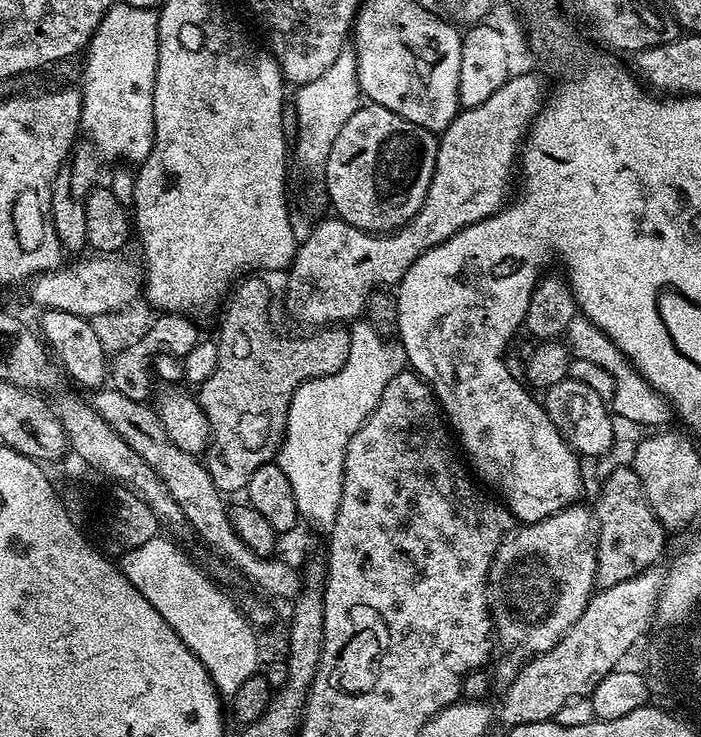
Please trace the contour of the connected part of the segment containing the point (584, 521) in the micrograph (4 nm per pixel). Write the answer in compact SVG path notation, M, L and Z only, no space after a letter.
M569 506L536 524L517 527L494 554L488 598L495 639L508 647L508 657L496 668L504 682L511 681L529 658L553 648L594 595L598 529L593 509L580 507Z

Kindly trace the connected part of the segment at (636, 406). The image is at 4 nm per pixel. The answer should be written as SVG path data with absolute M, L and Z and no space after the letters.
M583 316L570 322L570 326L564 335L564 342L569 355L580 361L592 362L596 366L602 366L603 369L613 374L613 377L622 382L622 387L617 389L617 393L612 396L610 401L611 411L620 417L629 418L641 427L656 428L667 420L670 412L667 401L662 395L651 388L640 376L636 369L630 367L623 357L616 356L615 348L607 335L599 328L596 328L591 322Z

